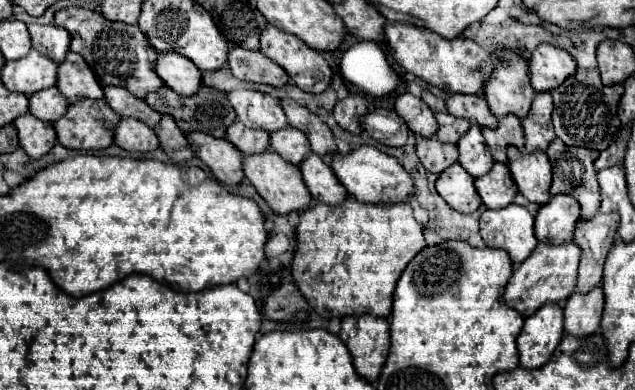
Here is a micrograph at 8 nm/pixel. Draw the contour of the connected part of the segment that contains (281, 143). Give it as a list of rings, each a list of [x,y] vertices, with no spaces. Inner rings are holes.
[[[290,127],[270,133],[270,147],[284,161],[288,161],[292,165],[300,165],[300,161],[304,161],[304,157],[308,157],[312,153],[308,137],[304,133],[300,133],[298,129],[290,129]]]

